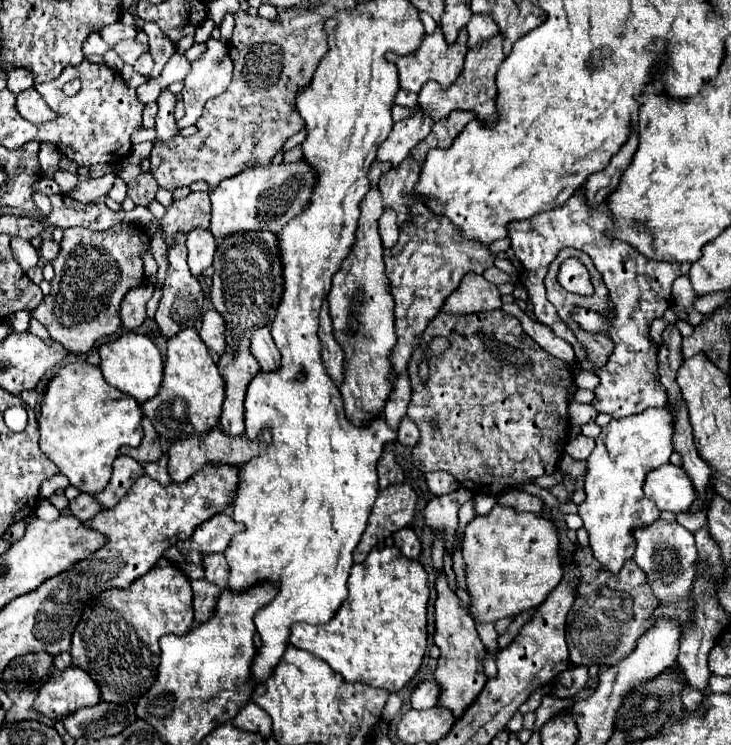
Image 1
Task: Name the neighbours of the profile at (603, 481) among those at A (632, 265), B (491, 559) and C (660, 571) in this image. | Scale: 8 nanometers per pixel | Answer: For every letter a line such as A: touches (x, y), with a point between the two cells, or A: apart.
A: touches (640, 412)
B: apart
C: touches (638, 530)

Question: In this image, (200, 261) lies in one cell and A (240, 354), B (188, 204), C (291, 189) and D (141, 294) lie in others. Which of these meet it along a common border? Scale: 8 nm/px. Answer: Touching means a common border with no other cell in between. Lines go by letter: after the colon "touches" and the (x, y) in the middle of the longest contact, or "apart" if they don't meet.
A: touches (214, 254)
B: touches (197, 228)
C: touches (213, 235)
D: apart

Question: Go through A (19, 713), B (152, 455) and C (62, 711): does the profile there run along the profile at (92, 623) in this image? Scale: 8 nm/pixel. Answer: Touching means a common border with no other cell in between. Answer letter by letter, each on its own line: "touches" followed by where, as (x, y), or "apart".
A: apart
B: apart
C: touches (90, 677)

